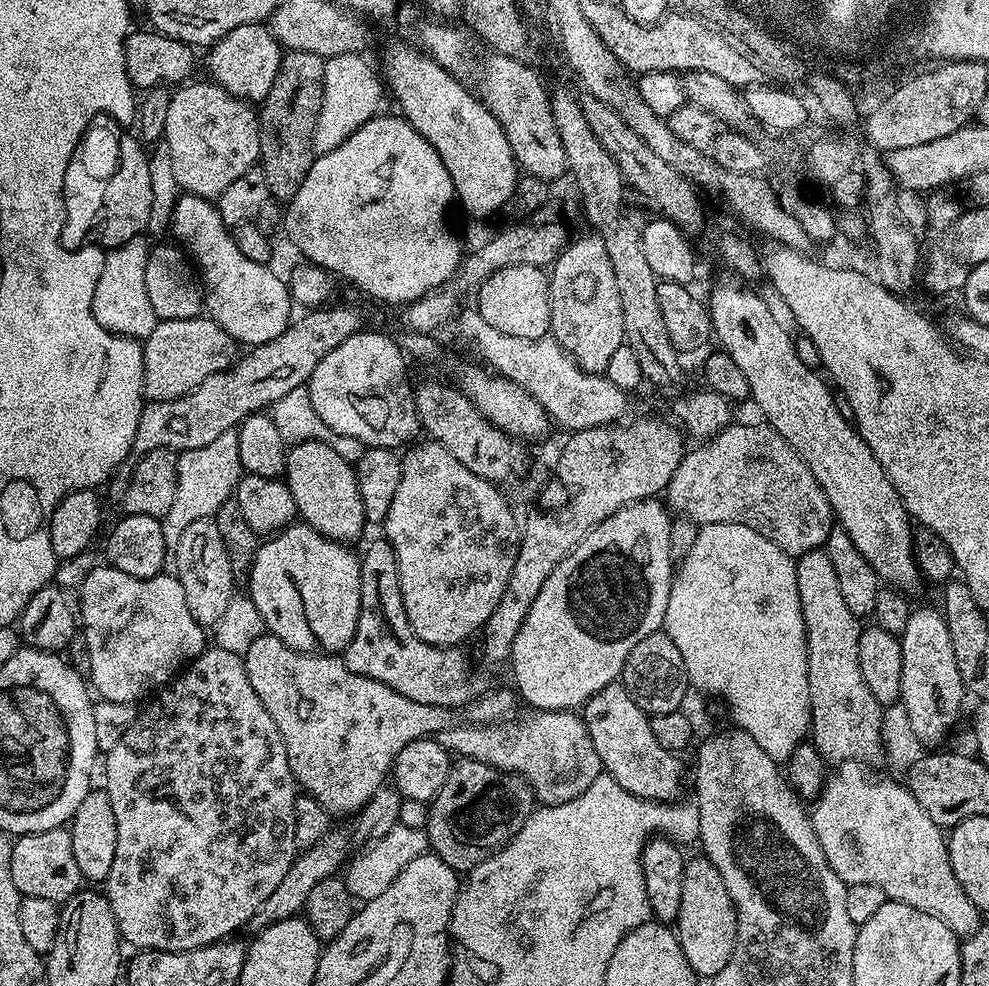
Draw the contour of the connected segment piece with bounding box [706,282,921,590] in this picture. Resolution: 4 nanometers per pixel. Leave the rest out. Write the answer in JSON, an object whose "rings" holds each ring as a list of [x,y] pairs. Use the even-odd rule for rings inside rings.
{"rings":[[[735,283],[720,284],[712,297],[707,297],[715,343],[720,343],[717,345],[746,376],[751,403],[760,407],[764,415],[761,417],[810,466],[830,502],[833,517],[850,534],[850,542],[858,546],[862,558],[870,562],[885,585],[908,590],[921,574],[912,553],[914,524],[898,490],[894,490],[853,421],[840,413],[832,397],[833,389],[802,364],[794,336],[776,321],[771,306],[762,297],[747,292],[743,283]]]}

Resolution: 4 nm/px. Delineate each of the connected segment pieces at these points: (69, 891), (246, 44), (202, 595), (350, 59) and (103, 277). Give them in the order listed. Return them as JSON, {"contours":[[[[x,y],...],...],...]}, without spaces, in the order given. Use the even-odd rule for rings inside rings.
{"contours":[[[[67,827],[28,832],[25,836],[15,837],[10,869],[21,897],[46,898],[60,906],[82,888],[82,877],[78,861],[74,858],[74,845],[70,843],[70,831]]],[[[263,23],[243,24],[217,40],[207,49],[208,72],[213,81],[221,84],[231,96],[249,102],[263,102],[274,86],[282,49]]],[[[215,519],[190,522],[190,526],[182,530],[182,538],[178,538],[176,553],[178,562],[174,575],[182,586],[182,594],[186,594],[186,606],[190,614],[194,614],[194,622],[201,626],[216,625],[234,595],[234,581],[230,570],[230,558],[226,554],[222,534],[218,534]]],[[[351,52],[325,59],[322,110],[318,114],[318,122],[312,139],[312,147],[317,153],[329,152],[342,146],[342,142],[346,142],[350,134],[354,134],[366,122],[370,122],[375,116],[385,111],[385,85],[377,73],[377,77],[372,73],[371,66],[363,60],[364,58],[361,53]]],[[[137,238],[111,249],[104,257],[102,274],[98,278],[98,286],[94,286],[92,299],[92,313],[103,328],[138,341],[147,338],[158,323],[154,306],[150,306],[150,298],[146,294],[146,258],[149,247],[149,241]]]]}

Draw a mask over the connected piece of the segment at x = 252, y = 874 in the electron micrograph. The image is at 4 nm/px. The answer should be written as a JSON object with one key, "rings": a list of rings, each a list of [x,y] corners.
{"rings":[[[215,646],[205,647],[195,660],[171,683],[159,689],[143,707],[137,711],[130,730],[118,738],[118,746],[107,752],[102,760],[102,787],[110,794],[114,818],[118,822],[118,850],[114,850],[114,866],[110,866],[106,895],[120,931],[120,939],[125,945],[133,944],[133,949],[150,952],[185,952],[207,944],[216,944],[219,940],[227,940],[239,933],[236,931],[249,923],[255,912],[266,902],[266,898],[277,889],[282,878],[286,877],[286,872],[298,855],[294,842],[294,802],[298,795],[298,785],[292,777],[290,762],[286,758],[282,734],[278,734],[274,718],[270,718],[266,706],[262,706],[262,698],[254,694],[254,686],[250,686],[250,678],[246,678],[243,655]]]}

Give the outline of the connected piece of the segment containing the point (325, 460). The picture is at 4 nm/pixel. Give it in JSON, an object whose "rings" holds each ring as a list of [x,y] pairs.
{"rings":[[[307,440],[291,445],[283,479],[290,494],[294,494],[297,517],[318,530],[318,534],[341,542],[353,542],[363,534],[366,521],[362,510],[362,494],[358,494],[355,467],[326,442]]]}

